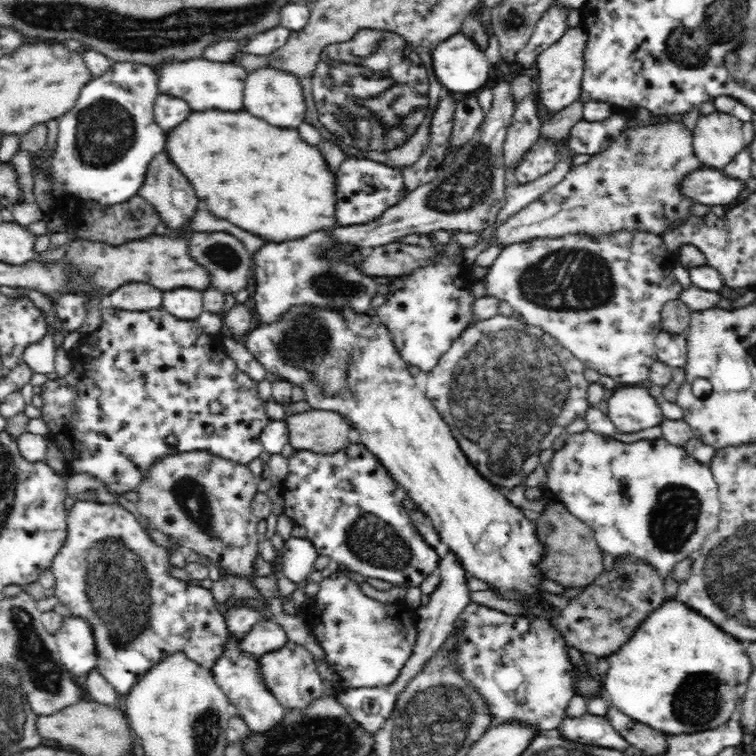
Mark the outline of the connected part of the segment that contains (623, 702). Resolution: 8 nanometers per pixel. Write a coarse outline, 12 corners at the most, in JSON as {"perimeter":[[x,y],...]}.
{"perimeter":[[682,602],[608,655],[612,706],[668,736],[726,724],[754,670]]}

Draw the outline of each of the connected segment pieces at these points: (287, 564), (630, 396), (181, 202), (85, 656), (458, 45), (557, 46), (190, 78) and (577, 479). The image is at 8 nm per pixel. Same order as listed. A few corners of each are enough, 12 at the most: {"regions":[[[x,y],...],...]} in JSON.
{"regions":[[[290,536],[280,552],[283,574],[308,581],[321,555],[312,540]],[[646,385],[608,392],[620,433],[660,427],[664,412]],[[160,152],[139,195],[169,234],[192,234],[198,198]],[[63,618],[55,632],[64,669],[78,682],[96,669],[92,629]],[[461,31],[438,44],[432,66],[447,94],[483,88],[491,62]],[[582,25],[536,57],[540,106],[548,116],[578,100]],[[235,62],[155,64],[159,94],[192,110],[242,110]],[[572,434],[548,492],[664,581],[714,534],[709,464]]]}

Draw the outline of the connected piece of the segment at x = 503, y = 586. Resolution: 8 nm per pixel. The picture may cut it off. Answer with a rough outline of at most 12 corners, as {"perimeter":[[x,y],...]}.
{"perimeter":[[378,316],[244,343],[359,442],[468,577],[555,627],[534,515],[471,464]]}

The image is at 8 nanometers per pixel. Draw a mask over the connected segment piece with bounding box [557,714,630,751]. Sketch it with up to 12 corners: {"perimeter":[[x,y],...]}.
{"perimeter":[[568,717],[557,730],[592,746],[630,748],[606,717]]}

